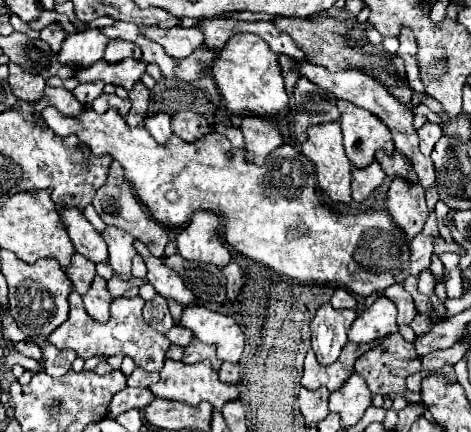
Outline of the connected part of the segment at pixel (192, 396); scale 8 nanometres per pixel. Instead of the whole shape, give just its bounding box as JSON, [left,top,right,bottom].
[150,360,238,410]

